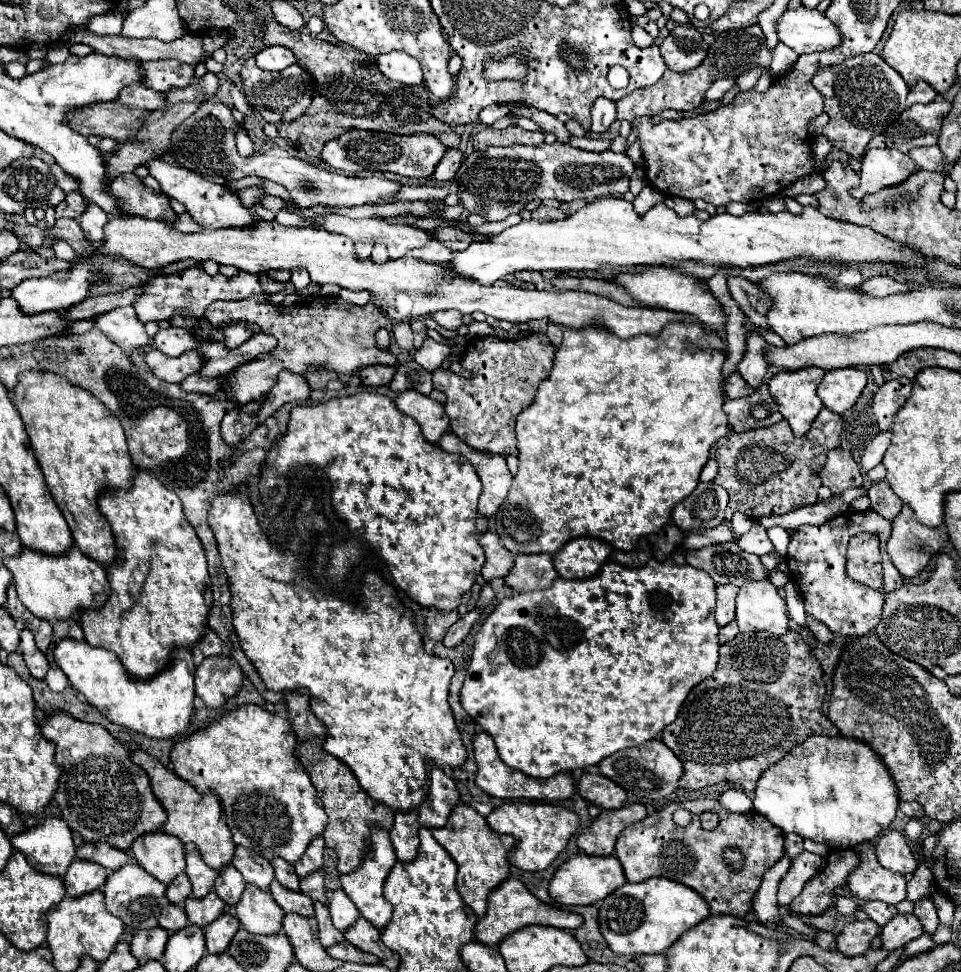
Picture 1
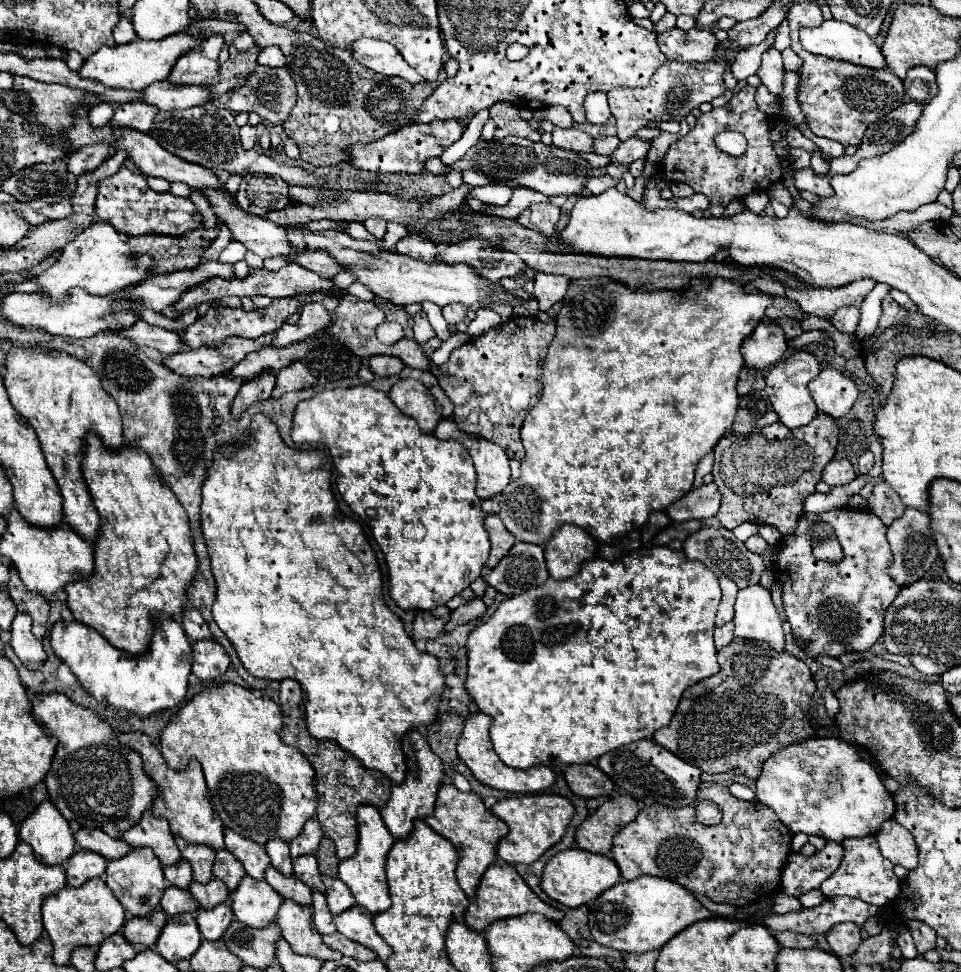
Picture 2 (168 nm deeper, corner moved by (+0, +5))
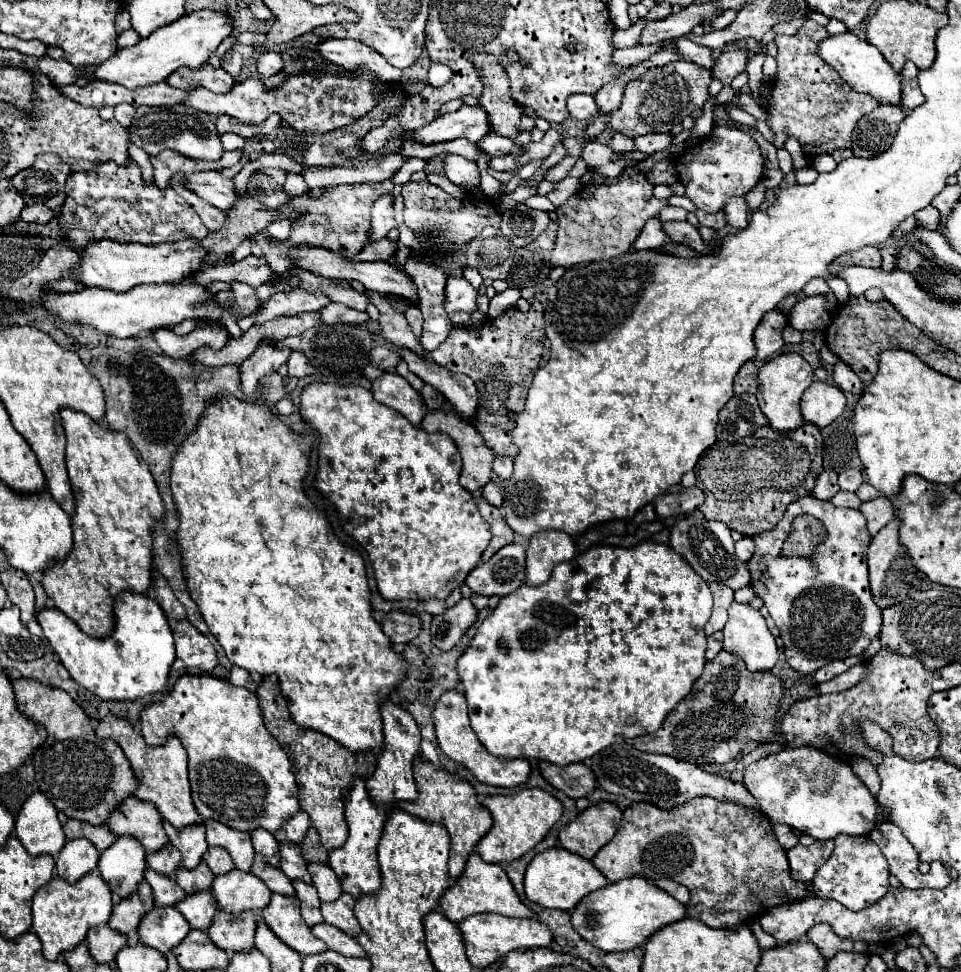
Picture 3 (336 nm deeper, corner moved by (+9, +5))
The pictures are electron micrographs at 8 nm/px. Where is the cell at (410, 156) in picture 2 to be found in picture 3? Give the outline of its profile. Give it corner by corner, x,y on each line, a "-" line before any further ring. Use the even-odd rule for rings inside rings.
462,106
456,112
438,116
424,128
418,128
414,132
414,140
422,144
434,144
466,138
476,144
488,132
490,132
490,120
486,116
486,110
482,106

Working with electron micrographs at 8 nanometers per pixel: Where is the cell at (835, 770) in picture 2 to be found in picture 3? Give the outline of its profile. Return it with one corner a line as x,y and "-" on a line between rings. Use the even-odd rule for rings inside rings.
784,748
778,754
752,762
744,770
744,786
770,820
788,824
816,840
830,840
838,834
866,836
876,828
878,800
848,764
818,752
816,748

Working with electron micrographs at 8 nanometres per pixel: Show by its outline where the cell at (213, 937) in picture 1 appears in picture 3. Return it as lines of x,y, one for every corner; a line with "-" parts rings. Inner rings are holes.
210,892
188,894
178,906
174,906
194,930
206,930
218,910
218,904

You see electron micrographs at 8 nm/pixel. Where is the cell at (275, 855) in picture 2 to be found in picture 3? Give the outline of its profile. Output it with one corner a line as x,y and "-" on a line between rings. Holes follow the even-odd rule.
256,828
252,832
252,844
254,844
254,850
268,860
268,864
272,864
272,866
278,866
280,864
278,842
276,842
276,838
268,830

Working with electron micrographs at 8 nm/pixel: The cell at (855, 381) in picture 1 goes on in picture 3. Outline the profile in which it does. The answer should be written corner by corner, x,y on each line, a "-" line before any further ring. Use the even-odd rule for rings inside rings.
812,382
802,396
802,418
818,428
830,426
846,406
844,392
826,382

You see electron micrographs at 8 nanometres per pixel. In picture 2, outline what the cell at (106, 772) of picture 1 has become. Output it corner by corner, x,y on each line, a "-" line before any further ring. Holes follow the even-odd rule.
63,694
33,696
33,716
47,734
59,740
51,770
45,778
49,798
67,820
77,820
85,828
101,828
115,840
141,820
141,814
153,808
157,788
145,776
141,756
131,748
121,748
113,736
113,728
93,710
73,704
-
129,750
129,754
125,754
-
83,756
83,758
77,758
-
123,806
129,806
121,810

